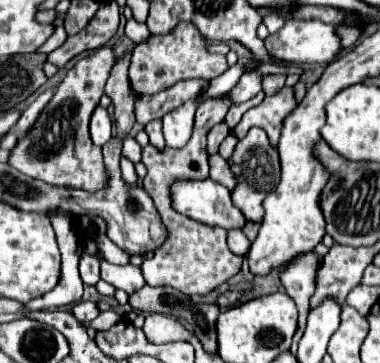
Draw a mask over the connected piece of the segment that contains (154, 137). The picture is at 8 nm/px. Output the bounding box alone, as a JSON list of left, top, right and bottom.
[145,120,165,148]

